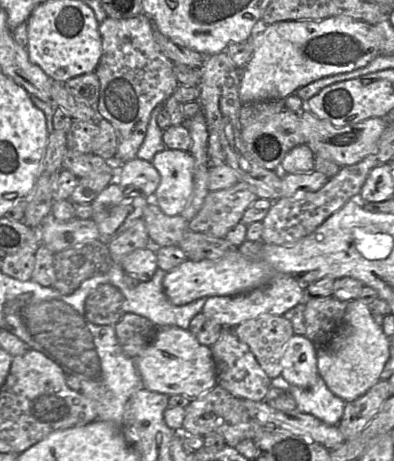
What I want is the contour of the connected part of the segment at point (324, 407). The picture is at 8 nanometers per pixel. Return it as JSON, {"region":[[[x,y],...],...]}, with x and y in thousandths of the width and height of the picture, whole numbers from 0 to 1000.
{"region":[[[810,813],[799,833],[782,844],[739,835],[716,816],[688,822],[688,837],[734,850],[754,874],[754,889],[764,896],[789,898],[832,922],[858,922],[868,907],[878,872],[848,857]]]}

